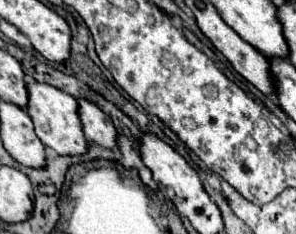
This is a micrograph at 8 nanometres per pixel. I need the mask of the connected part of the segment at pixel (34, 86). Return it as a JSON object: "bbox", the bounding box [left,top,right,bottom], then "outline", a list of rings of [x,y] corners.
{"bbox":[26,83,90,155],"outline":[[[30,83],[28,93],[30,93],[30,99],[28,99],[26,113],[34,121],[36,135],[40,137],[40,141],[46,147],[50,147],[52,151],[56,151],[58,155],[84,155],[88,151],[90,141],[86,139],[86,135],[80,127],[78,101],[72,95],[60,91],[52,85],[46,85],[46,83]]]}

